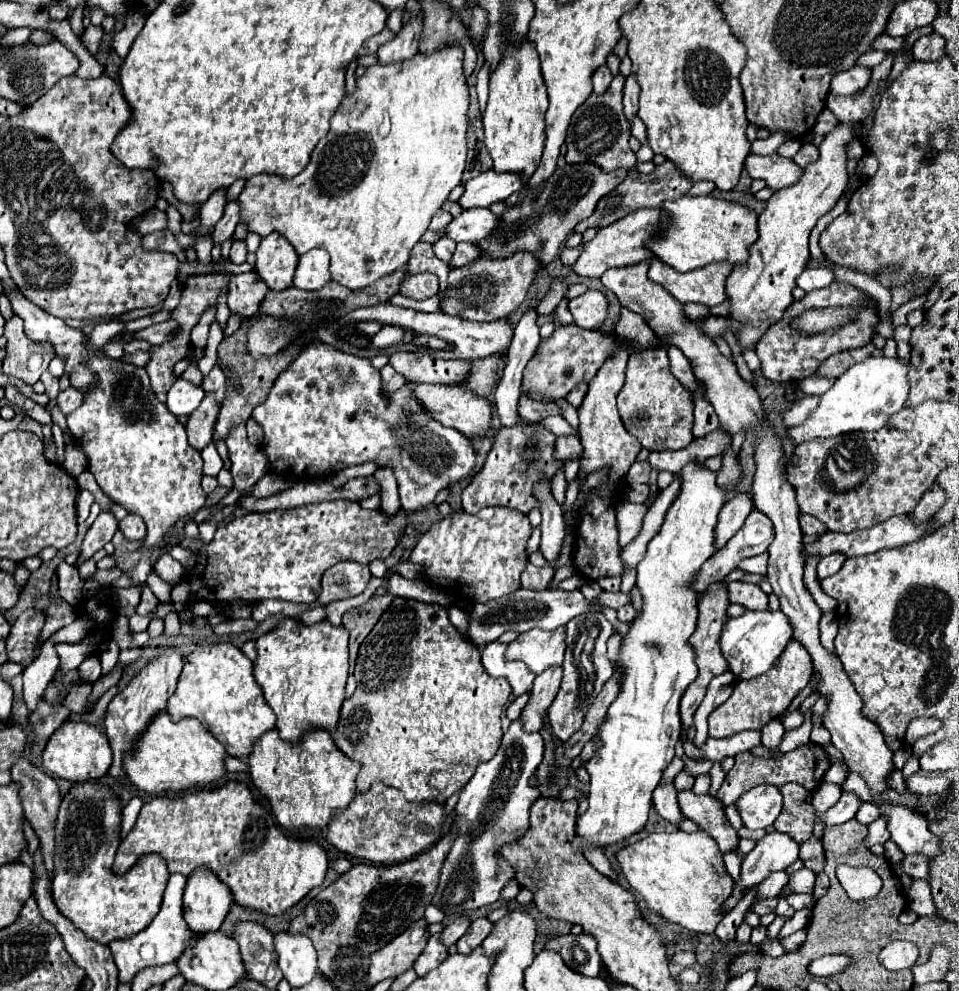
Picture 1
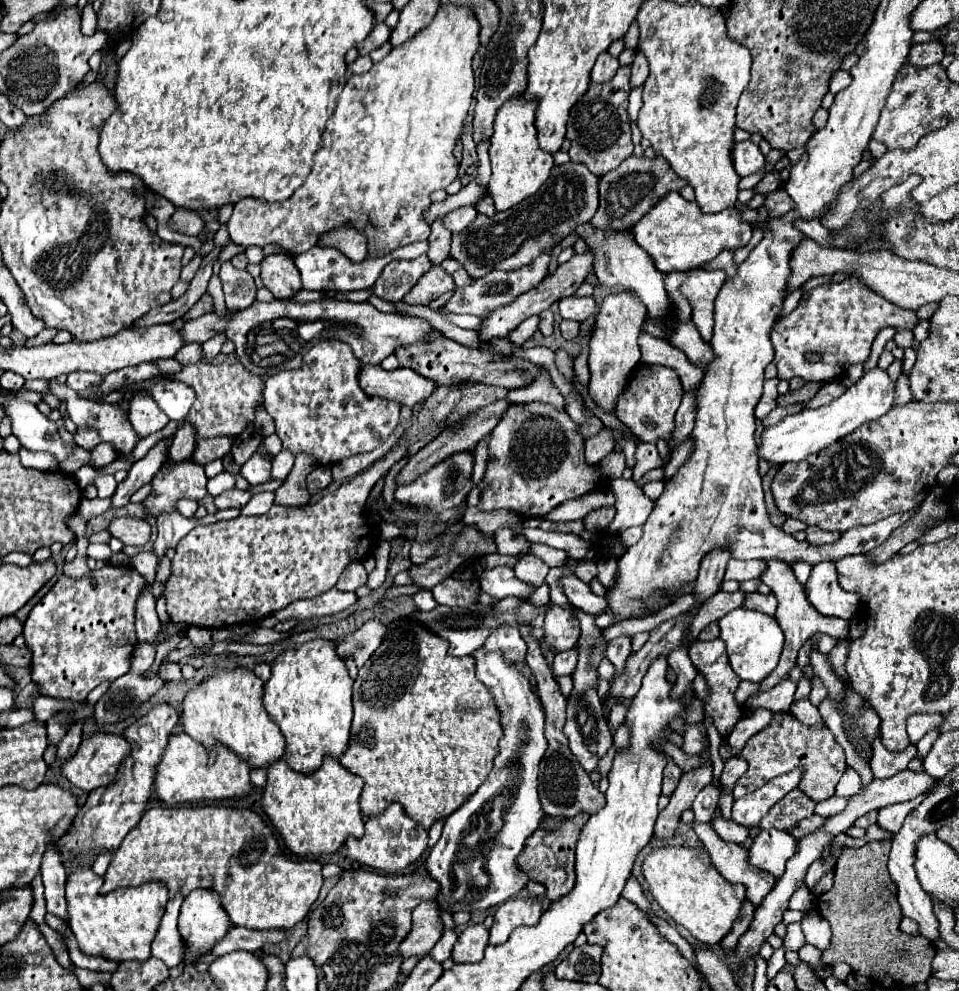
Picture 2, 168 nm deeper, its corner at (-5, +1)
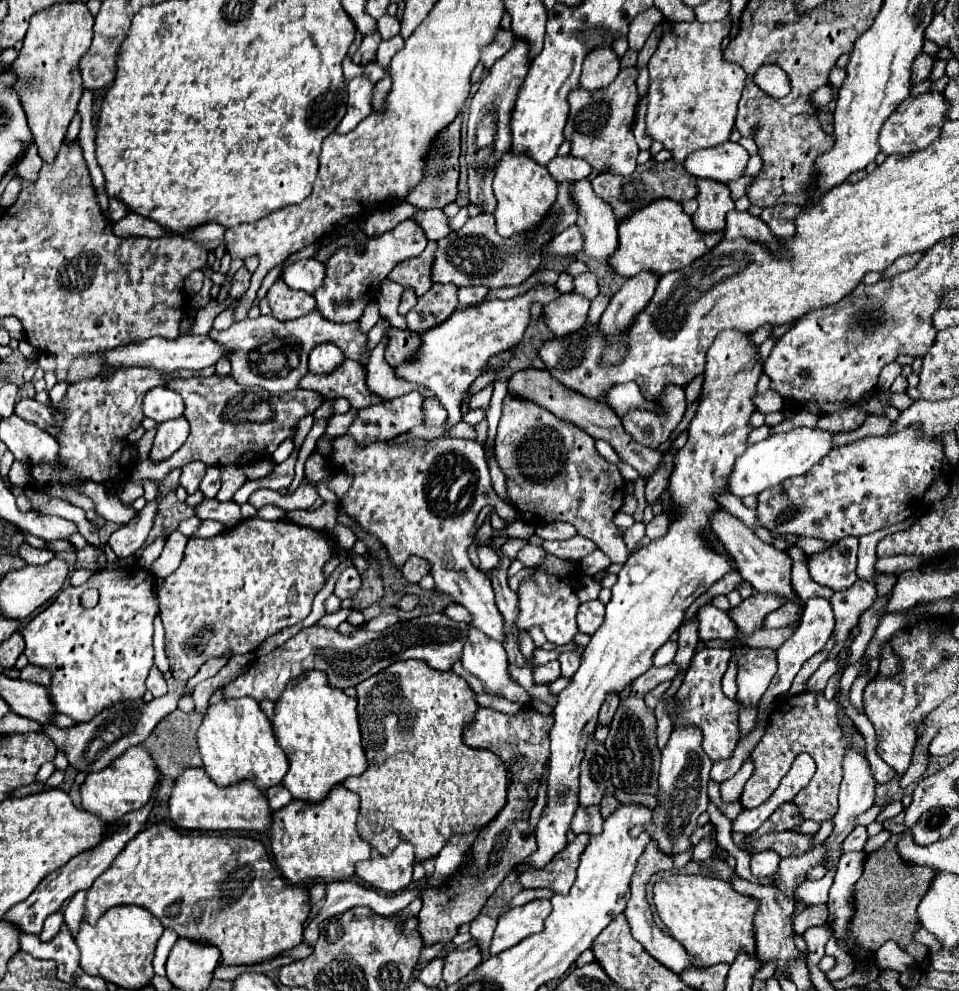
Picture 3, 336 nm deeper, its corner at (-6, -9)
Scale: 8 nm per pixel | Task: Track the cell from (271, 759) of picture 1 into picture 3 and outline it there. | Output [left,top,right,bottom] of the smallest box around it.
[271,785,371,885]

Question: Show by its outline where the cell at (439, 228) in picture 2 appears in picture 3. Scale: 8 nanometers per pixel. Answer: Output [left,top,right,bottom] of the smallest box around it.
[389,243,435,297]

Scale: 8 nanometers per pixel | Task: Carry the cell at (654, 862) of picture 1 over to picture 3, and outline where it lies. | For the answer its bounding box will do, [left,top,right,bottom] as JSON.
[655,875,757,969]

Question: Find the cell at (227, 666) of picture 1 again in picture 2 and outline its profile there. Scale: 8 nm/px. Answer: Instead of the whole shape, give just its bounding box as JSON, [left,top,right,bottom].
[180,667,284,767]

